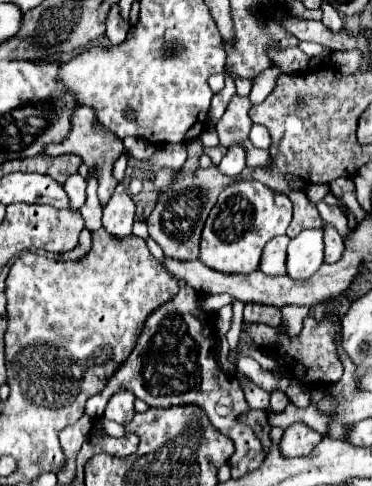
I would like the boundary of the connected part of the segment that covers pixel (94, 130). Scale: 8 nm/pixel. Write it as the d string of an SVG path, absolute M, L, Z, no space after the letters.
M81 106L75 108L75 112L71 114L71 130L69 134L59 142L59 144L47 144L43 148L45 156L59 156L59 154L77 154L83 158L83 162L87 164L89 170L95 170L97 178L99 178L99 200L105 206L111 198L111 190L117 186L117 180L113 178L113 162L121 156L123 152L123 142L119 138L115 138L115 134L103 130L103 126L99 126L99 122L95 122L95 116L91 114L89 106Z

